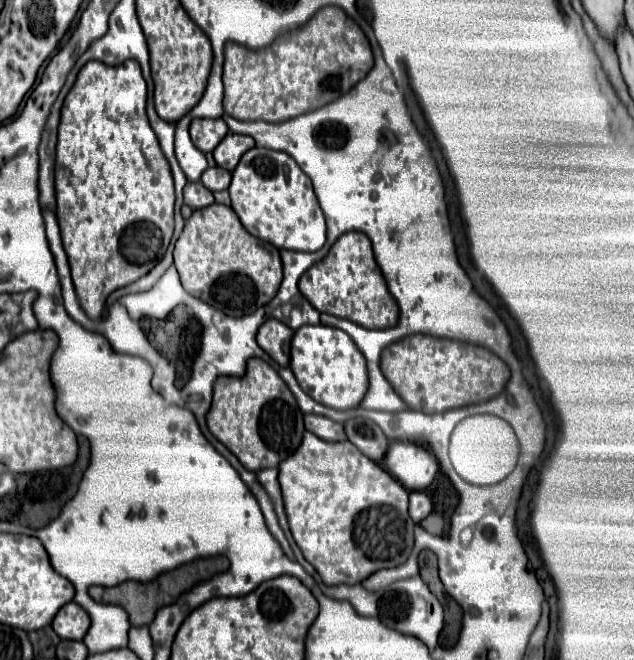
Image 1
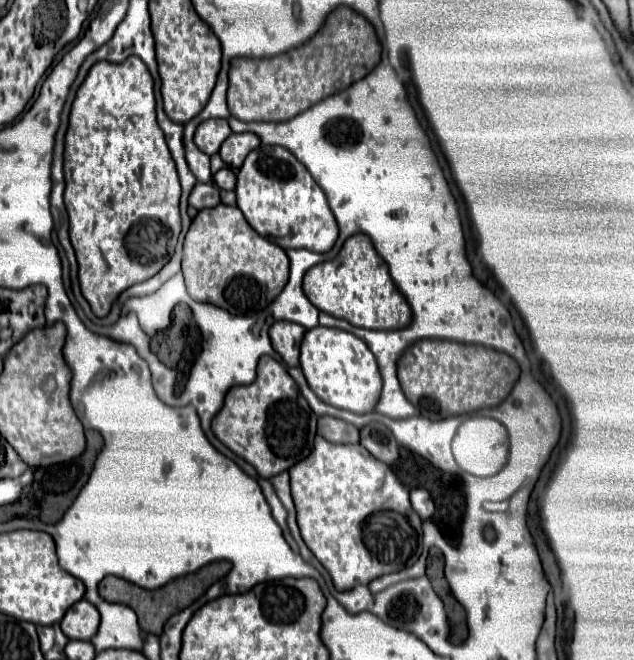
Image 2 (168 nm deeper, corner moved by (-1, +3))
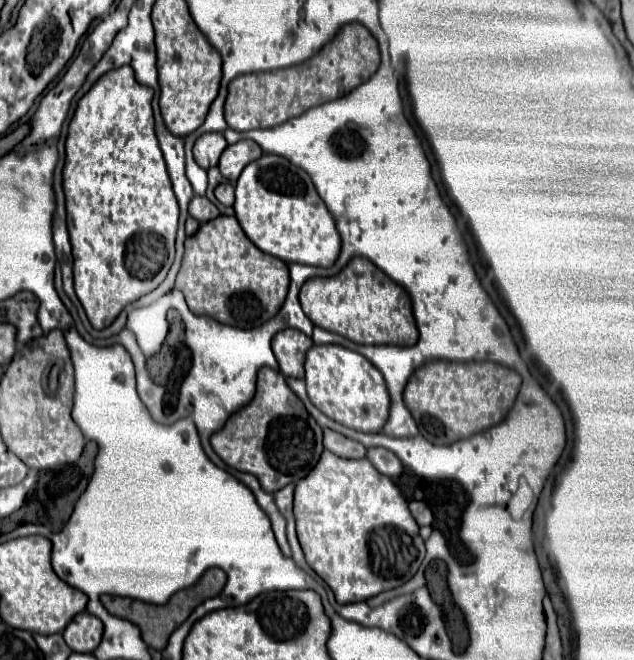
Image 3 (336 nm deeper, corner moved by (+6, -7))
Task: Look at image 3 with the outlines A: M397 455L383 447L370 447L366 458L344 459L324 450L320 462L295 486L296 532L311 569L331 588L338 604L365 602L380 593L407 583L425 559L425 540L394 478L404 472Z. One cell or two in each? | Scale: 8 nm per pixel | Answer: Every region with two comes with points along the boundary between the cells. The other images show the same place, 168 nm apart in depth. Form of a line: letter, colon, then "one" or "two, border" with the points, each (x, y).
A: two, border (366, 457), (380, 472), (392, 479)

